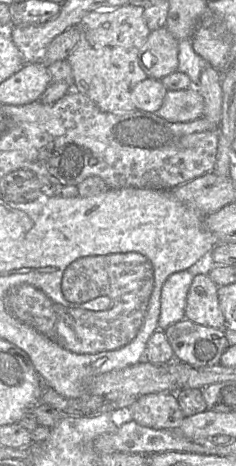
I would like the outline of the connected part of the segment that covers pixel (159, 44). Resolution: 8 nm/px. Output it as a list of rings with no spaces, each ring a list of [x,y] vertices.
[[[162,28],[151,31],[139,52],[139,65],[149,78],[161,80],[178,70],[179,41]]]

